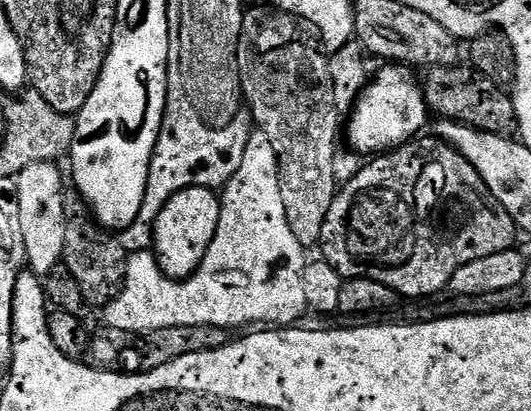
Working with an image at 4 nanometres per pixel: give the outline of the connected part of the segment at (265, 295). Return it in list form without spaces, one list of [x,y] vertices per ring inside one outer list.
[[[252,132],[249,143],[245,143],[245,155],[241,158],[241,167],[237,167],[237,171],[233,175],[233,179],[229,179],[229,183],[224,185],[221,190],[221,219],[217,223],[217,231],[213,235],[213,243],[209,243],[209,251],[205,251],[205,259],[201,263],[201,267],[192,277],[187,277],[183,281],[174,281],[171,277],[167,277],[161,271],[161,267],[157,263],[154,252],[132,253],[127,258],[127,281],[123,284],[123,290],[117,295],[117,299],[113,299],[102,310],[103,317],[108,326],[113,329],[120,329],[132,335],[146,335],[155,329],[164,329],[165,327],[185,327],[186,325],[212,325],[213,327],[221,327],[222,329],[230,329],[238,331],[242,325],[251,325],[247,327],[259,327],[262,321],[268,321],[271,327],[291,327],[303,317],[303,312],[308,312],[308,305],[305,299],[305,284],[302,283],[303,268],[305,266],[305,250],[301,243],[297,243],[297,235],[293,235],[293,231],[289,231],[289,219],[285,219],[285,202],[281,199],[281,183],[279,182],[279,164],[277,163],[277,155],[273,151],[273,143],[269,143],[269,139],[261,132]]]

